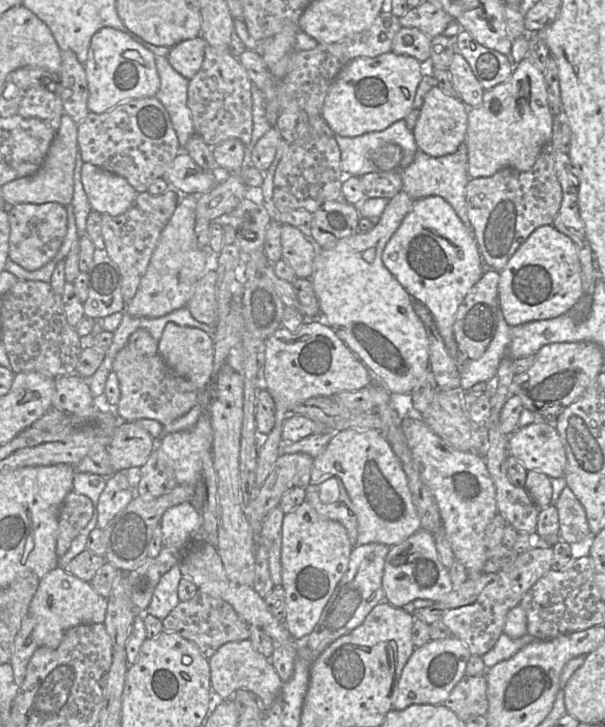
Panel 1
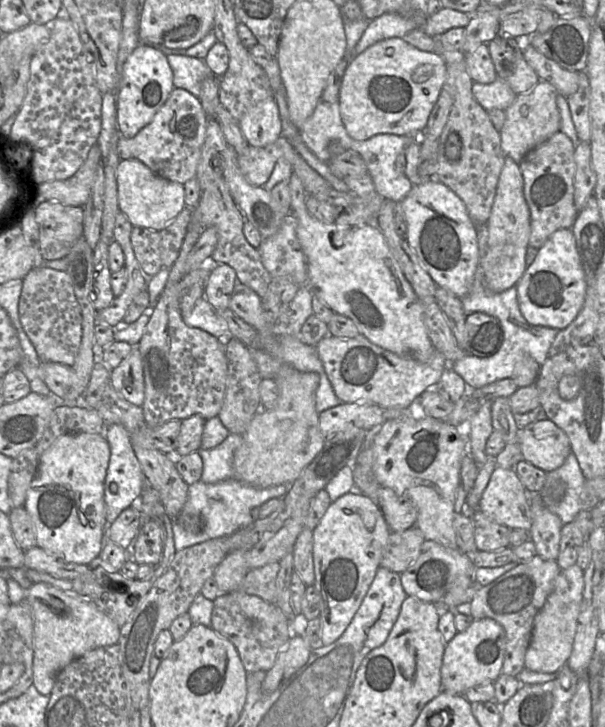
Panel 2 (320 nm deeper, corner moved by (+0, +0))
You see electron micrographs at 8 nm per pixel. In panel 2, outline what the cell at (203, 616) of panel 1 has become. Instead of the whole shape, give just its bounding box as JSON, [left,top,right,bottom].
[211,590,291,673]

